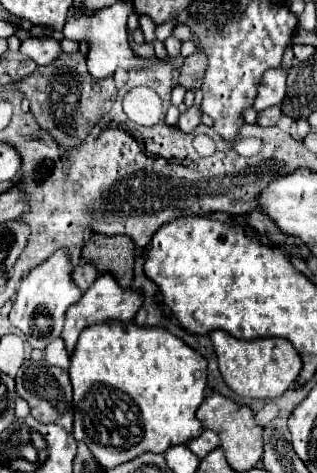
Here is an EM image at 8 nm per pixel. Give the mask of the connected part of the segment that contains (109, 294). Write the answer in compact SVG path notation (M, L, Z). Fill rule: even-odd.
M105 273L105 275L99 275L97 281L87 289L87 293L83 293L81 301L75 303L75 307L71 307L67 311L67 317L65 317L65 329L61 333L61 339L65 341L65 349L67 353L71 355L75 345L77 345L77 339L79 339L79 333L85 329L85 327L91 327L91 325L97 325L97 323L109 323L109 321L133 321L135 313L141 309L143 305L143 295L139 291L133 291L133 289L121 289L113 275Z

